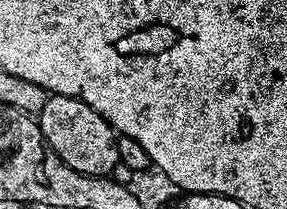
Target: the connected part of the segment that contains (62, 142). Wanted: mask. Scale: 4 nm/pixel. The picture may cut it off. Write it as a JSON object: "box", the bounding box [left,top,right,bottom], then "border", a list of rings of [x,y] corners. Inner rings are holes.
{"box":[36,94,119,178],"border":[[[50,94],[44,108],[36,115],[36,121],[46,145],[52,148],[52,152],[56,152],[56,156],[60,156],[64,164],[68,164],[68,168],[97,178],[113,175],[114,169],[119,169],[116,152],[118,138],[114,127],[107,124],[100,112],[84,104],[84,100]]]}

